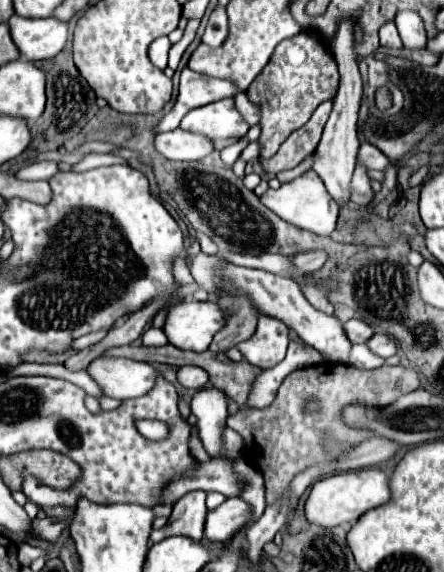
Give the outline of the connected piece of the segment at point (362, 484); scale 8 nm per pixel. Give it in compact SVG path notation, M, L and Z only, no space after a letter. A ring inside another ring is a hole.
M381 469L345 471L325 477L311 487L311 493L305 501L305 517L309 523L315 523L319 527L337 527L341 523L355 523L365 511L387 503L389 497L391 497L389 477Z

